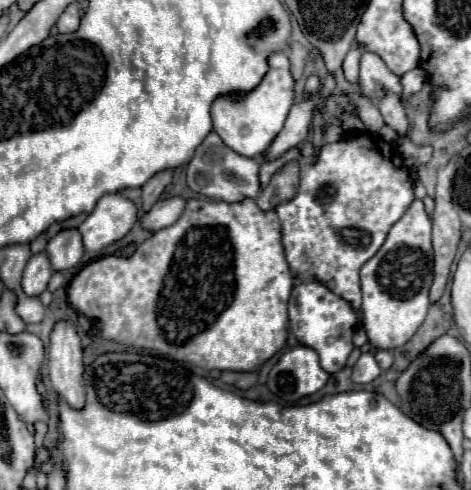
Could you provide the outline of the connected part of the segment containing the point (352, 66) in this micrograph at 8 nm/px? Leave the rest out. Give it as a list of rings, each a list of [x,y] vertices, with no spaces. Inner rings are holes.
[[[351,49],[343,61],[343,71],[345,71],[345,79],[349,83],[357,83],[359,81],[359,57],[361,57],[363,49]]]

